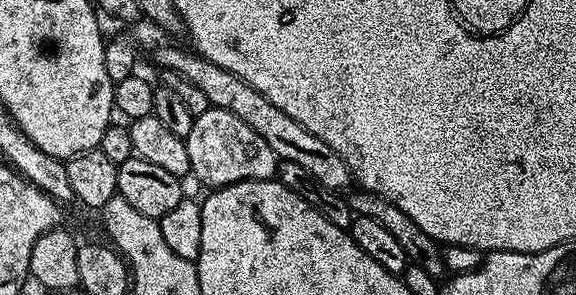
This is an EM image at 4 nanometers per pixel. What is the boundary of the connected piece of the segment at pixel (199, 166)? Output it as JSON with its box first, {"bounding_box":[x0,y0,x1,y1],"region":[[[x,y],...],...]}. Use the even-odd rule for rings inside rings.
{"bounding_box":[183,107,279,189],"region":[[[209,107],[203,114],[193,118],[191,134],[183,137],[187,146],[187,158],[191,158],[189,171],[192,179],[206,184],[206,189],[231,186],[244,180],[271,180],[277,175],[279,163],[275,150],[247,126],[240,118],[235,118],[231,110]]]}

